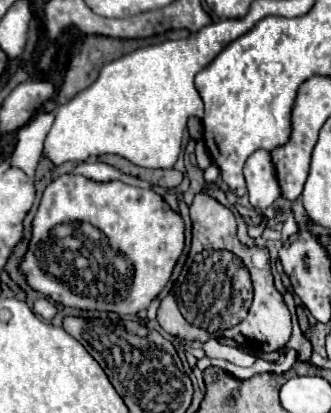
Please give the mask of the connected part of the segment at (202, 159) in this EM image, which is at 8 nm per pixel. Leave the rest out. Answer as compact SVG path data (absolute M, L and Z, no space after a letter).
M200 138L200 140L196 140L196 160L198 160L198 166L204 170L212 160L210 160L210 156L208 156L208 152L206 152L206 146L204 146L204 140Z

